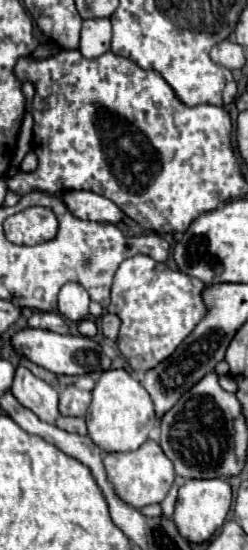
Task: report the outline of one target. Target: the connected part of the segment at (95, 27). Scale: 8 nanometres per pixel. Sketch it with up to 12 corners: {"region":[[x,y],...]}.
{"region":[[110,18],[82,22],[79,51],[94,59],[110,50]]}

